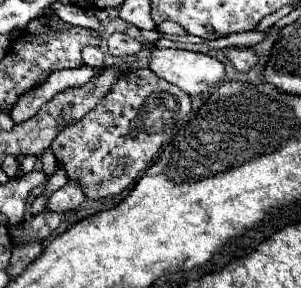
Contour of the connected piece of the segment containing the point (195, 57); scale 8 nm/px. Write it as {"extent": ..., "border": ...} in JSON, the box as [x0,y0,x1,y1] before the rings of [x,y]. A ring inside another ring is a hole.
{"extent":[149,47,225,95],"border":[[[153,47],[149,57],[149,69],[157,77],[177,85],[189,95],[209,91],[209,87],[219,83],[225,75],[225,67],[217,59],[185,49]]]}

